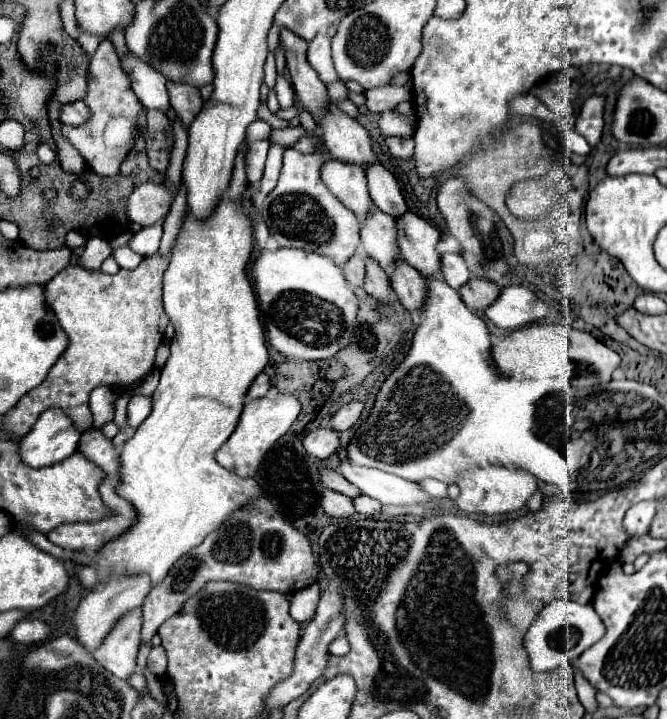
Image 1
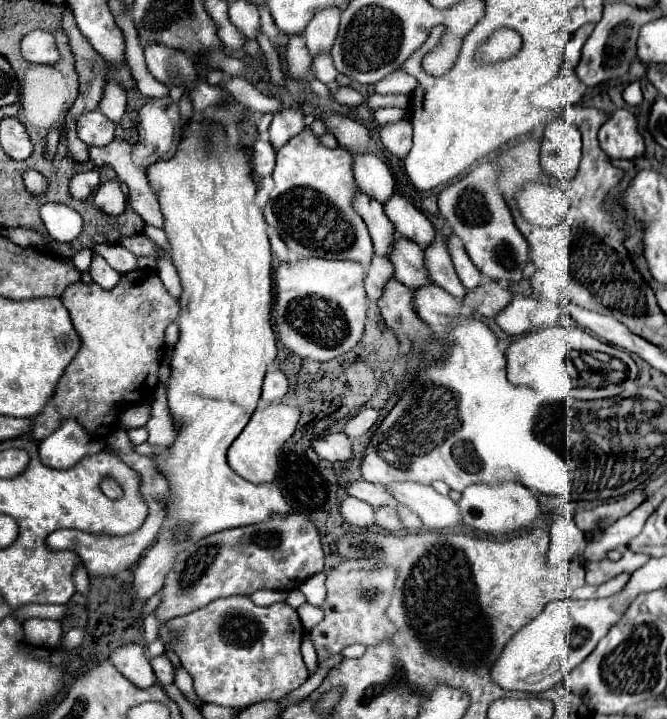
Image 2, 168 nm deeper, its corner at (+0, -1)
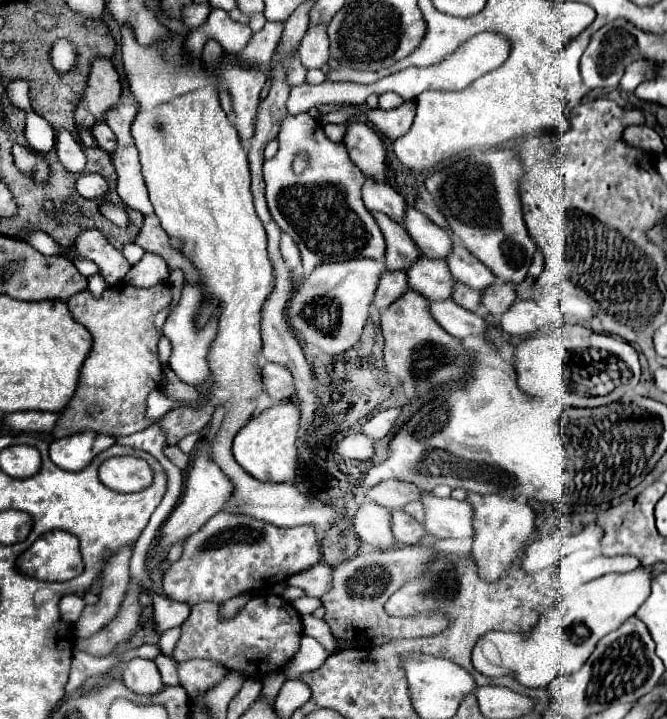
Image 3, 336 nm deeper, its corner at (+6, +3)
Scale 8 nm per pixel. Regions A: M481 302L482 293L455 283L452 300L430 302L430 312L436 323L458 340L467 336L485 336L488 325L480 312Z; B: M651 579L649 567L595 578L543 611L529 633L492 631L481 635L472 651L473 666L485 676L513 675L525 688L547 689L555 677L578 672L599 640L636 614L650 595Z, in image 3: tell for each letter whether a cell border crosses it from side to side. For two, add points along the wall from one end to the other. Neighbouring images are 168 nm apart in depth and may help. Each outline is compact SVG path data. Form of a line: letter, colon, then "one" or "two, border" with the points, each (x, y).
A: two, border (452, 300), (466, 309), (479, 312)
B: one

